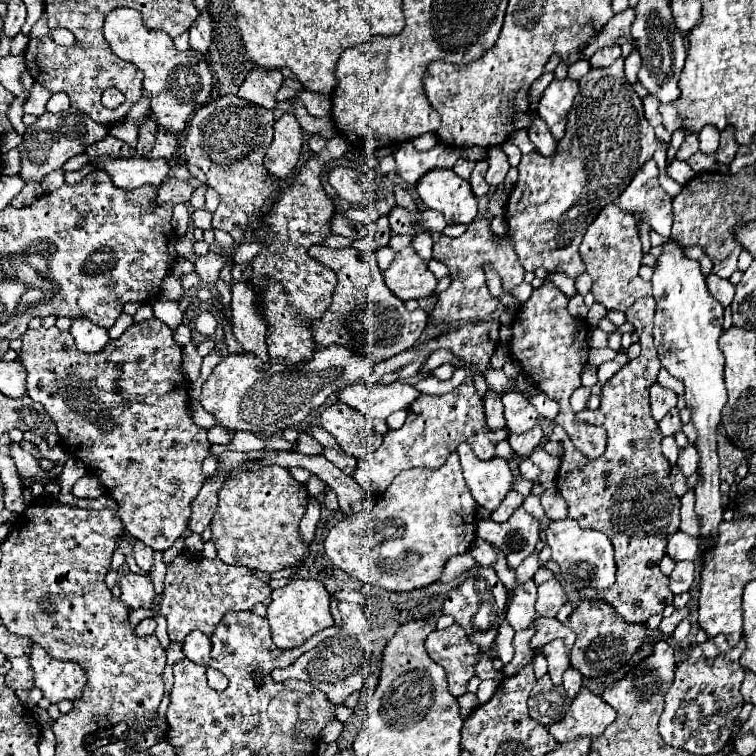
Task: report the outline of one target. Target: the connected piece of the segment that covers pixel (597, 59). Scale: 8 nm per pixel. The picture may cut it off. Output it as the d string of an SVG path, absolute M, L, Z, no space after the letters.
M610 45L610 47L598 49L598 51L590 57L590 65L592 65L594 69L602 69L602 67L612 65L618 57L620 57L620 45Z

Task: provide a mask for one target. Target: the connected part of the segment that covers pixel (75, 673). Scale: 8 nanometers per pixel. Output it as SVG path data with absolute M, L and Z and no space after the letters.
M32 645L30 667L34 671L34 685L42 689L52 703L62 699L78 699L86 683L86 673L80 663L52 659L40 645Z

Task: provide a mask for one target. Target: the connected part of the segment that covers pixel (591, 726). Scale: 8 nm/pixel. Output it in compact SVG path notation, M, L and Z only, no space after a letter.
M582 687L580 693L574 697L566 717L550 727L550 735L560 743L572 741L584 735L596 737L614 719L616 719L616 711L612 711L612 707L604 703L598 695Z

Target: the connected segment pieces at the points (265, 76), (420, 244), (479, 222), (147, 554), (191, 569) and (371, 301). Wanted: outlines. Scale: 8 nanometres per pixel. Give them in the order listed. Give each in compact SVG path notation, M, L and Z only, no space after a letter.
M254 67L246 81L240 85L238 89L238 97L246 99L246 101L252 101L260 107L266 107L266 109L272 109L276 105L276 91L280 89L284 77L278 69L272 69L272 71L266 71L262 67Z
M420 233L420 235L414 235L412 237L412 247L416 249L416 253L424 259L424 261L430 261L432 259L432 237L430 233Z
M476 219L468 225L466 233L460 235L460 237L446 237L442 235L436 243L434 243L434 259L436 261L442 261L448 269L450 269L450 277L452 277L452 283L450 287L440 293L436 297L436 305L434 309L428 313L428 325L432 327L440 327L440 325L452 325L452 323L478 323L478 321L490 321L492 315L498 311L500 307L500 299L494 297L490 291L488 291L488 285L486 285L486 271L484 267L488 265L494 273L500 275L502 279L502 291L504 293L512 293L522 281L524 281L524 269L522 265L518 263L518 255L514 253L514 243L512 239L508 239L506 235L494 235L492 229L490 229L490 221L488 219Z
M134 541L132 551L134 551L134 557L136 557L138 567L140 567L142 571L150 571L150 567L152 567L152 549L150 549L150 547L146 547L144 543Z
M178 553L172 563L168 563L168 573L164 579L162 607L160 615L166 617L168 637L172 643L184 643L184 637L194 629L212 635L214 627L230 611L250 611L258 603L270 603L272 587L260 581L250 569L240 565L224 565L220 559L206 559L204 555Z
M312 245L308 255L324 267L330 267L338 277L330 307L320 319L310 321L310 331L316 347L344 345L348 351L370 357L378 363L410 349L420 339L426 327L426 311L408 311L404 303L388 291L374 253L364 253L354 247L330 249L324 245Z

